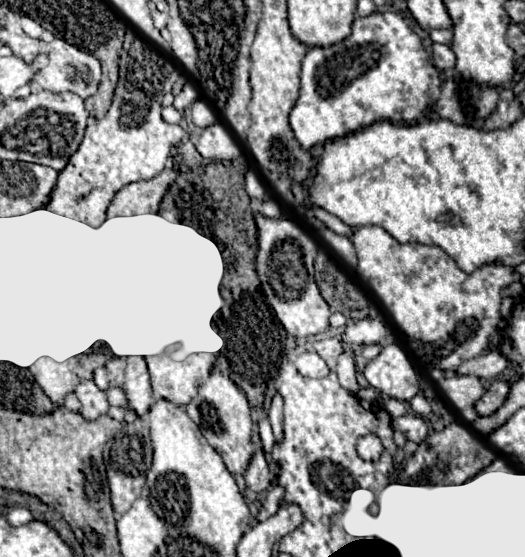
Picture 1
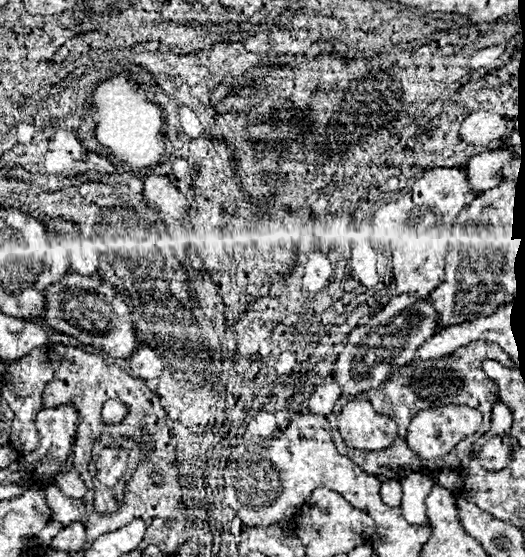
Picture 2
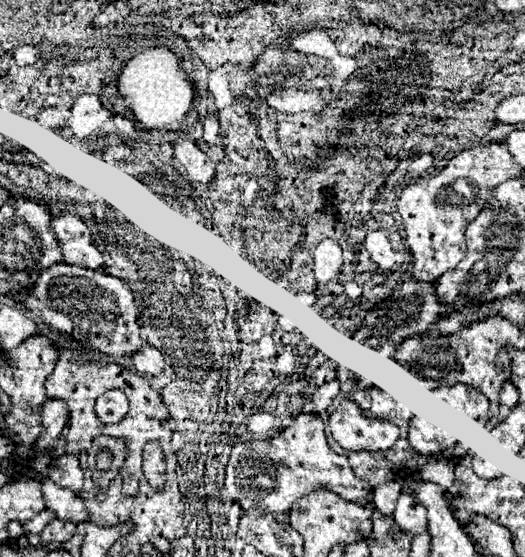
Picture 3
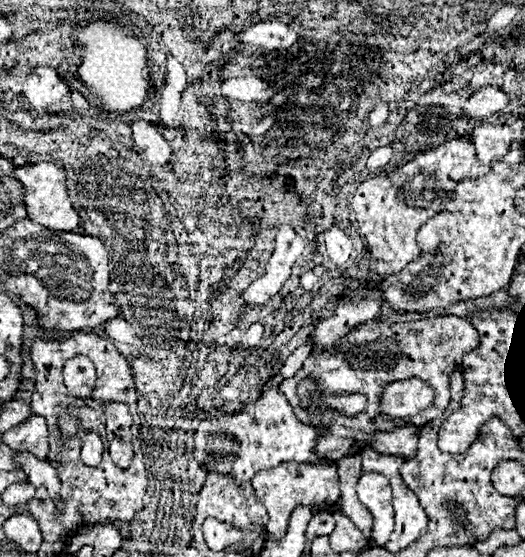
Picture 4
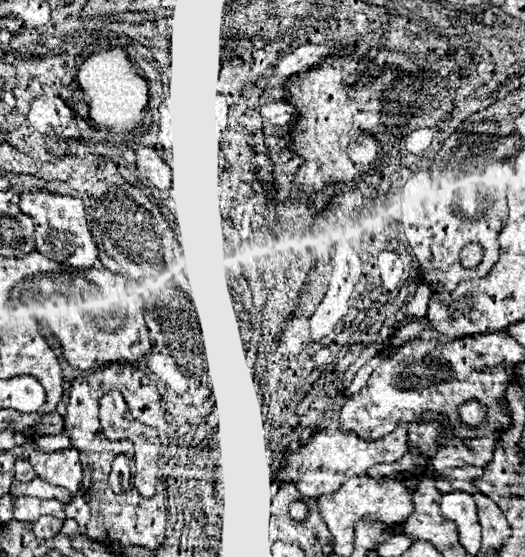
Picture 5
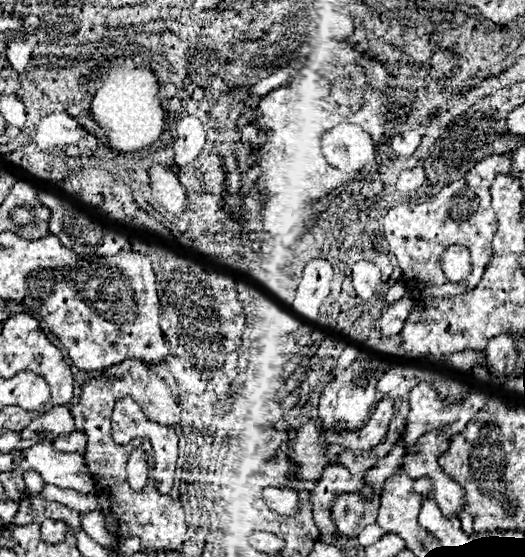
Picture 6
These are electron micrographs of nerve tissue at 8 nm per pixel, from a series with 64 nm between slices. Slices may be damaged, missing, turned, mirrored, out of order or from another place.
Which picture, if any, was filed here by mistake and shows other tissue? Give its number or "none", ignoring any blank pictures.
1

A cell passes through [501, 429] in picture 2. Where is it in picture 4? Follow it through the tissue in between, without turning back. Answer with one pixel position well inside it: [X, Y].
[466, 478]

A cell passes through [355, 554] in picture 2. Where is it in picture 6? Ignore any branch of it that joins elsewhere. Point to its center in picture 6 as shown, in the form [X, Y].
[372, 533]

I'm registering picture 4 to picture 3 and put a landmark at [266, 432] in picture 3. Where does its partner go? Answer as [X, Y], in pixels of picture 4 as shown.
[231, 401]

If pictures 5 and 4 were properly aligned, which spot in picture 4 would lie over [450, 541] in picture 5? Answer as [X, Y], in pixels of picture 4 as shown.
[365, 524]

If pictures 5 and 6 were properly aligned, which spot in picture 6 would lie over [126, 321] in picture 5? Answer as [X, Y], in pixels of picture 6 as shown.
[136, 315]

